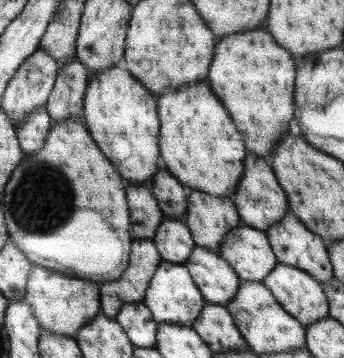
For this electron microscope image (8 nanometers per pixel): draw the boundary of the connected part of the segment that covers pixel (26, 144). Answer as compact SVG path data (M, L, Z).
M44 107L33 110L16 130L18 145L23 148L23 155L31 155L44 145L47 133L53 122Z

